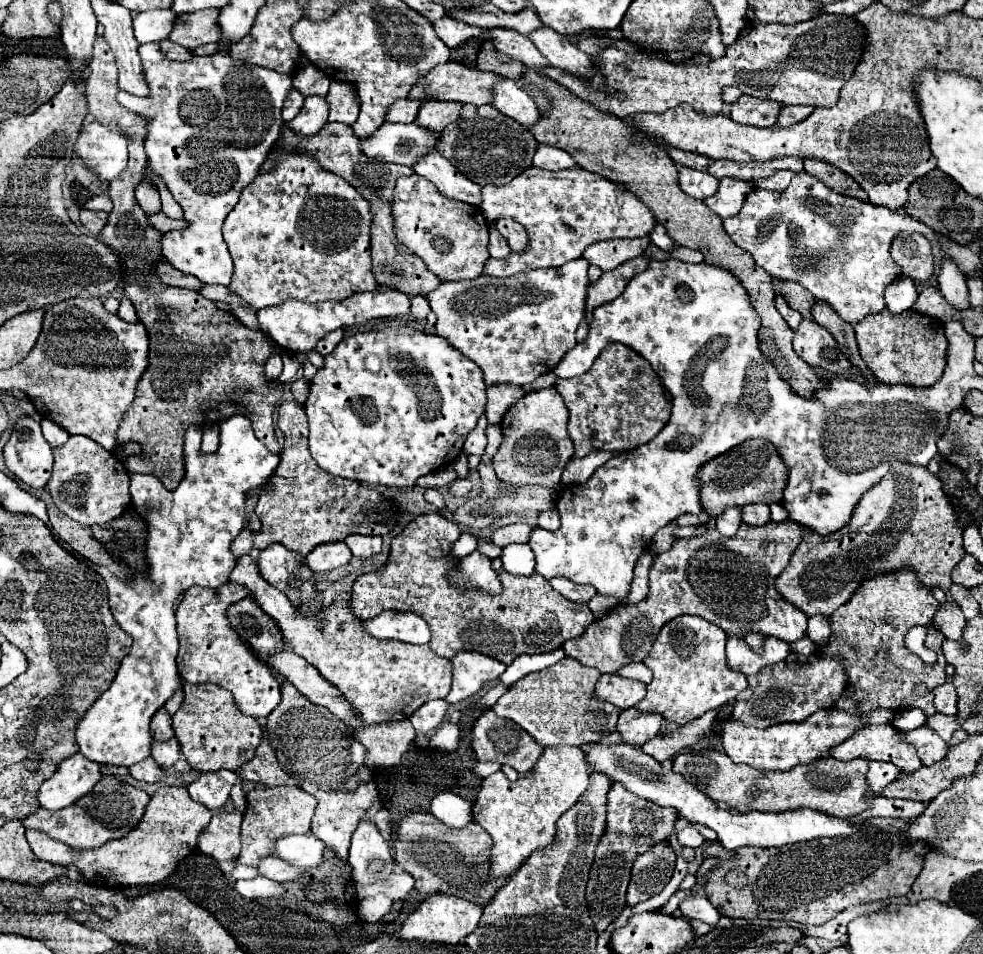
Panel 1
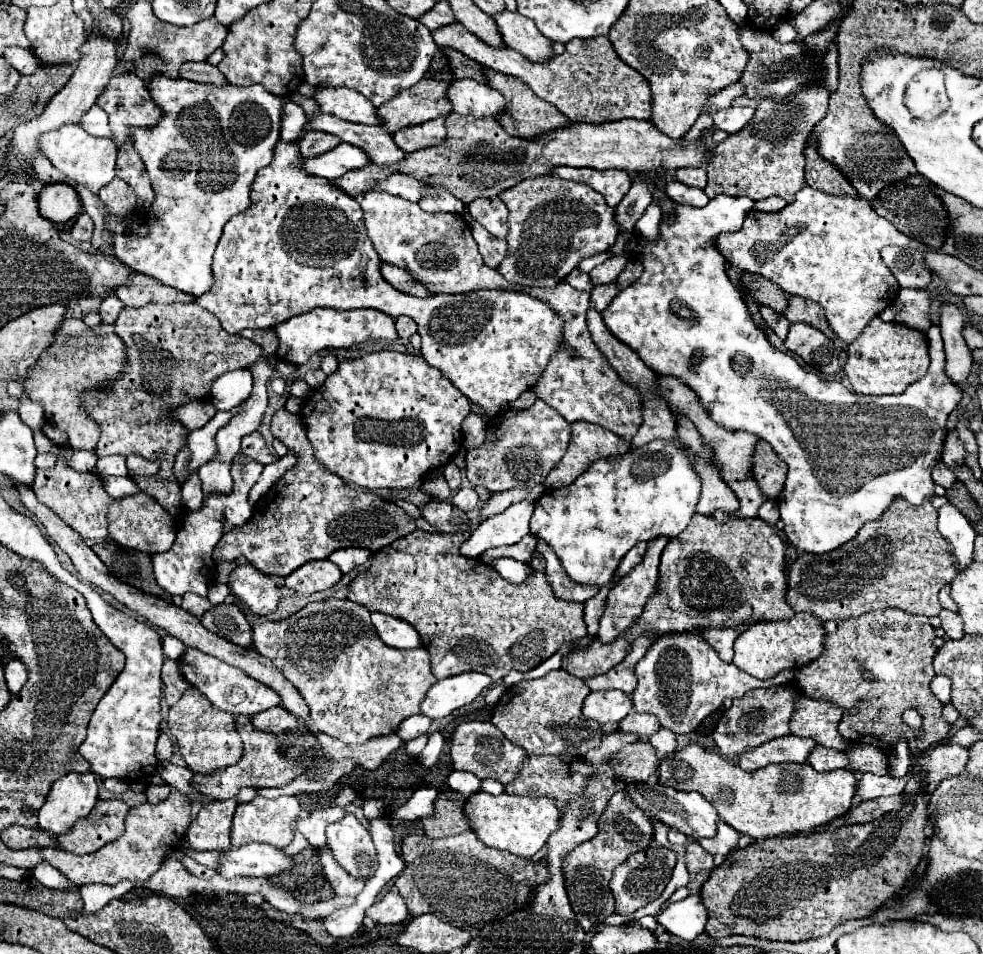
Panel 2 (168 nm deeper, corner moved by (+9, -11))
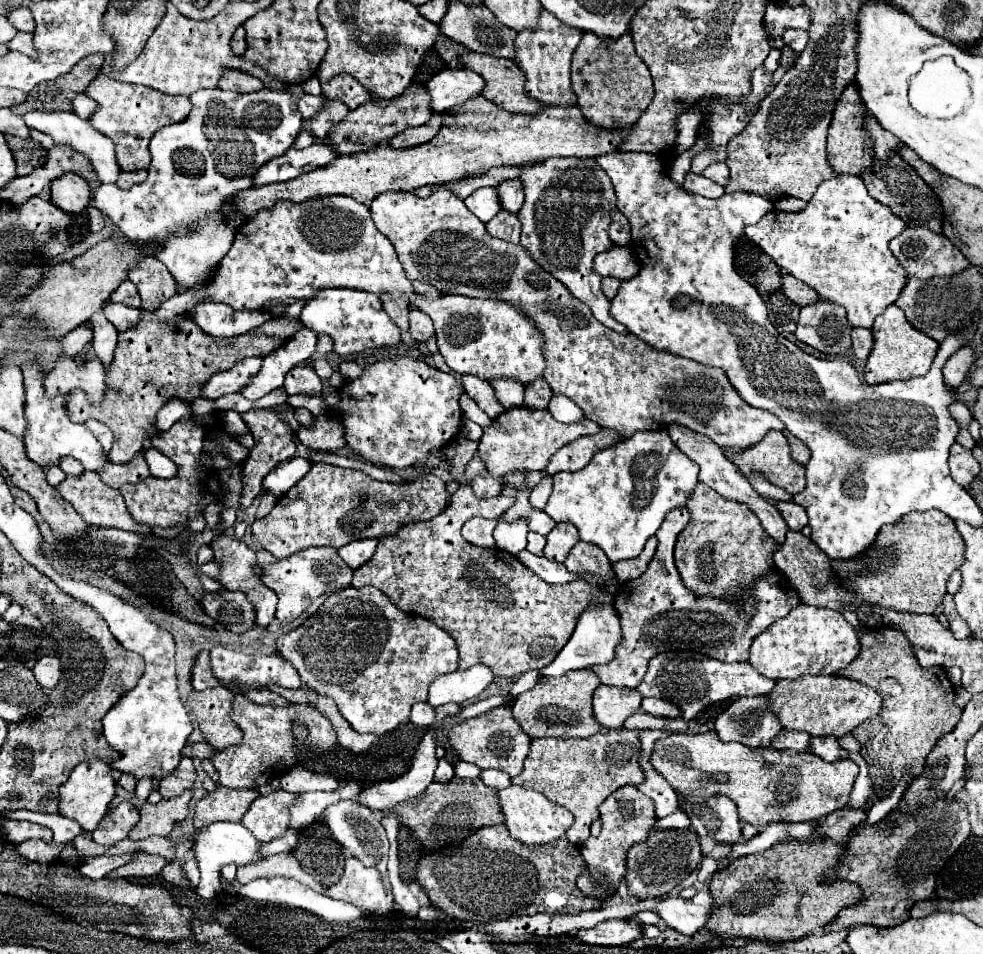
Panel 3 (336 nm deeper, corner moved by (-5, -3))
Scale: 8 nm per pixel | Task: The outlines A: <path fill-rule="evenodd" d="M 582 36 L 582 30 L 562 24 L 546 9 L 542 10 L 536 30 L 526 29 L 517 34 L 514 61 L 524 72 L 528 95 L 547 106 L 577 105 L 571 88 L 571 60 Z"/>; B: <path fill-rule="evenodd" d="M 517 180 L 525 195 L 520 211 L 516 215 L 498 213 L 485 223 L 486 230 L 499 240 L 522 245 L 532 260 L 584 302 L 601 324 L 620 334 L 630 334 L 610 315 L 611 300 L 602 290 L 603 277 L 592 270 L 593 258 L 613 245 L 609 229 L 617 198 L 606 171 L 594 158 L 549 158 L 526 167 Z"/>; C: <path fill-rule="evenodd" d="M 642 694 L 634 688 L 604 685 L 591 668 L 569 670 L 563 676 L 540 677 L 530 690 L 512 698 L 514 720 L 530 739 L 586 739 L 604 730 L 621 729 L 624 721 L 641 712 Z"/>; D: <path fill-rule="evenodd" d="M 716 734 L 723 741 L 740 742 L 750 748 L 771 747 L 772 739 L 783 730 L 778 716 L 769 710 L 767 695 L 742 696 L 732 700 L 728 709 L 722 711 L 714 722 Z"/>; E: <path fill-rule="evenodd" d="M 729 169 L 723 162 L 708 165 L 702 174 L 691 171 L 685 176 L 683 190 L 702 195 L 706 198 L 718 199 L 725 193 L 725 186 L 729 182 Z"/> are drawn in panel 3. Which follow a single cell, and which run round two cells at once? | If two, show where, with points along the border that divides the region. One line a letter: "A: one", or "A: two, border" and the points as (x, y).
A: one
B: two, border (516, 215), (520, 223), (519, 244)
C: two, border (600, 682), (592, 695), (592, 710), (595, 719), (604, 729)
D: one
E: two, border (702, 174), (713, 181), (724, 187)

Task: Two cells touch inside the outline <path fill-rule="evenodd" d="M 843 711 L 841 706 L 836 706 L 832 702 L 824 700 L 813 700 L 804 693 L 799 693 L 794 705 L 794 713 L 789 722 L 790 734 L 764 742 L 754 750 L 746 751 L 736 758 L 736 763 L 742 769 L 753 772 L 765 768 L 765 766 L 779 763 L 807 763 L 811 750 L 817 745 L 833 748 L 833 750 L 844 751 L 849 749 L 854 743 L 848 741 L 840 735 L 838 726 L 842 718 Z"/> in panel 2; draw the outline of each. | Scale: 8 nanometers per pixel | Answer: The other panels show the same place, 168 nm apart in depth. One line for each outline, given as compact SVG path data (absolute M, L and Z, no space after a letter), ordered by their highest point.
M800 692L789 722L790 732L794 736L811 738L817 745L844 751L854 743L840 735L838 726L842 715L841 706L824 700L813 700Z
M790 733L764 742L754 750L746 751L736 758L736 763L748 772L779 763L805 764L815 746L817 744L811 738L802 738Z

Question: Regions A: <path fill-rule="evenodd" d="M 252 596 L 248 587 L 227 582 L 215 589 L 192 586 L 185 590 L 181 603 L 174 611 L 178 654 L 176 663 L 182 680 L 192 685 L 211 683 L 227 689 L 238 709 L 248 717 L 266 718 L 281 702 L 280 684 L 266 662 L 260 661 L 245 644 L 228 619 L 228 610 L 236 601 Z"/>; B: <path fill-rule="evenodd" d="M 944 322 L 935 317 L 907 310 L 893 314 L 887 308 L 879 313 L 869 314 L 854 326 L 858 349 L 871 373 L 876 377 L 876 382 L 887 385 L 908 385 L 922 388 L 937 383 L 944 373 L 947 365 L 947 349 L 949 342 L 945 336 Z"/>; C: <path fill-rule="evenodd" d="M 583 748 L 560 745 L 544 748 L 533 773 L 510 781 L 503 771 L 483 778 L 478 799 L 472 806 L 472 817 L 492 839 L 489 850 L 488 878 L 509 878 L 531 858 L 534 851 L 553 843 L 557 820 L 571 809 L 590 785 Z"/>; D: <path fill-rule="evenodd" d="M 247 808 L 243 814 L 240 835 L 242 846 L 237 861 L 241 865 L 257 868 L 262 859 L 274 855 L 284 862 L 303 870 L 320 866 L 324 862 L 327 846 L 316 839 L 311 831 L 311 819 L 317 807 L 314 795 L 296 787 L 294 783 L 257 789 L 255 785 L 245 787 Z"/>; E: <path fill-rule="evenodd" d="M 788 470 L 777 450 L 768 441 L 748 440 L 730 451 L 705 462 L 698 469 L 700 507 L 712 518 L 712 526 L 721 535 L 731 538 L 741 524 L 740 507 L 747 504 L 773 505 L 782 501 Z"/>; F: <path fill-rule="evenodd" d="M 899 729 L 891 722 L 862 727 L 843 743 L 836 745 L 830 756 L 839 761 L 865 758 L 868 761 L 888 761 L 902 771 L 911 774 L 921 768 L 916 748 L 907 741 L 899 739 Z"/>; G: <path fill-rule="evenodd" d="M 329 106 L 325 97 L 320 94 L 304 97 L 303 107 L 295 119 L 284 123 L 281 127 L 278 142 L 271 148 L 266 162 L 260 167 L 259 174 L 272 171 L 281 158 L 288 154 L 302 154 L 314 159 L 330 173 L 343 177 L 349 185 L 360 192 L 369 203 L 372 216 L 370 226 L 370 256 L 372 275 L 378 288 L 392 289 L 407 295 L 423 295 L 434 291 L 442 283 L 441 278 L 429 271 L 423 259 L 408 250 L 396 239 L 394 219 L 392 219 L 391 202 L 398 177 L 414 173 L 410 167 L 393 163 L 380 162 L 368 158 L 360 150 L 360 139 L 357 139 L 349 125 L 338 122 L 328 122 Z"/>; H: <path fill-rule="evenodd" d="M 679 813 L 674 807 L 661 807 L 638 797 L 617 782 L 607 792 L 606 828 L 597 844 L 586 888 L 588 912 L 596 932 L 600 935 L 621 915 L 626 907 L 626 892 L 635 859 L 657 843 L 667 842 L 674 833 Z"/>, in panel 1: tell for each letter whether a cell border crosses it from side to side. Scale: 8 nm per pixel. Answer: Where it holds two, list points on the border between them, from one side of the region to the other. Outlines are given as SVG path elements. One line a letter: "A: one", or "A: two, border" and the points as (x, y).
A: one
B: one
C: one
D: two, border (309, 832), (282, 835), (275, 842), (274, 854)
E: two, border (739, 508), (736, 505), (727, 507), (713, 521)
F: one
G: two, border (327, 121), (315, 133), (306, 135), (299, 135), (284, 123)
H: one

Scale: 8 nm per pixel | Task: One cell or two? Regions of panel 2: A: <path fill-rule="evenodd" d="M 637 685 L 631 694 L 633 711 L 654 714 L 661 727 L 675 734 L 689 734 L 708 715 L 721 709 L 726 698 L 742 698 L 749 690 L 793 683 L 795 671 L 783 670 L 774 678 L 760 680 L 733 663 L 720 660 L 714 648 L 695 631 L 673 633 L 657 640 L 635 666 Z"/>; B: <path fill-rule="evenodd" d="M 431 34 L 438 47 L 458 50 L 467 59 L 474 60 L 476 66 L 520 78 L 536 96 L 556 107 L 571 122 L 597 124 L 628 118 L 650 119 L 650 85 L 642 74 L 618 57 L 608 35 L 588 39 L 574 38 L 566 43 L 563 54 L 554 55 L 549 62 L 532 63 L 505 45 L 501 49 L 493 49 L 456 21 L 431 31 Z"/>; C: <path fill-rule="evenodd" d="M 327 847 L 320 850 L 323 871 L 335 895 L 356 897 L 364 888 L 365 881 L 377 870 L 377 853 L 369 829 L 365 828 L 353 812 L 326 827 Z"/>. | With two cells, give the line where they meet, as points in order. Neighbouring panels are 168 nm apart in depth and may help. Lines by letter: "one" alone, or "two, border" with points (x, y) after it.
A: one
B: one
C: two, border (327, 846), (333, 857), (349, 873), (364, 881)

